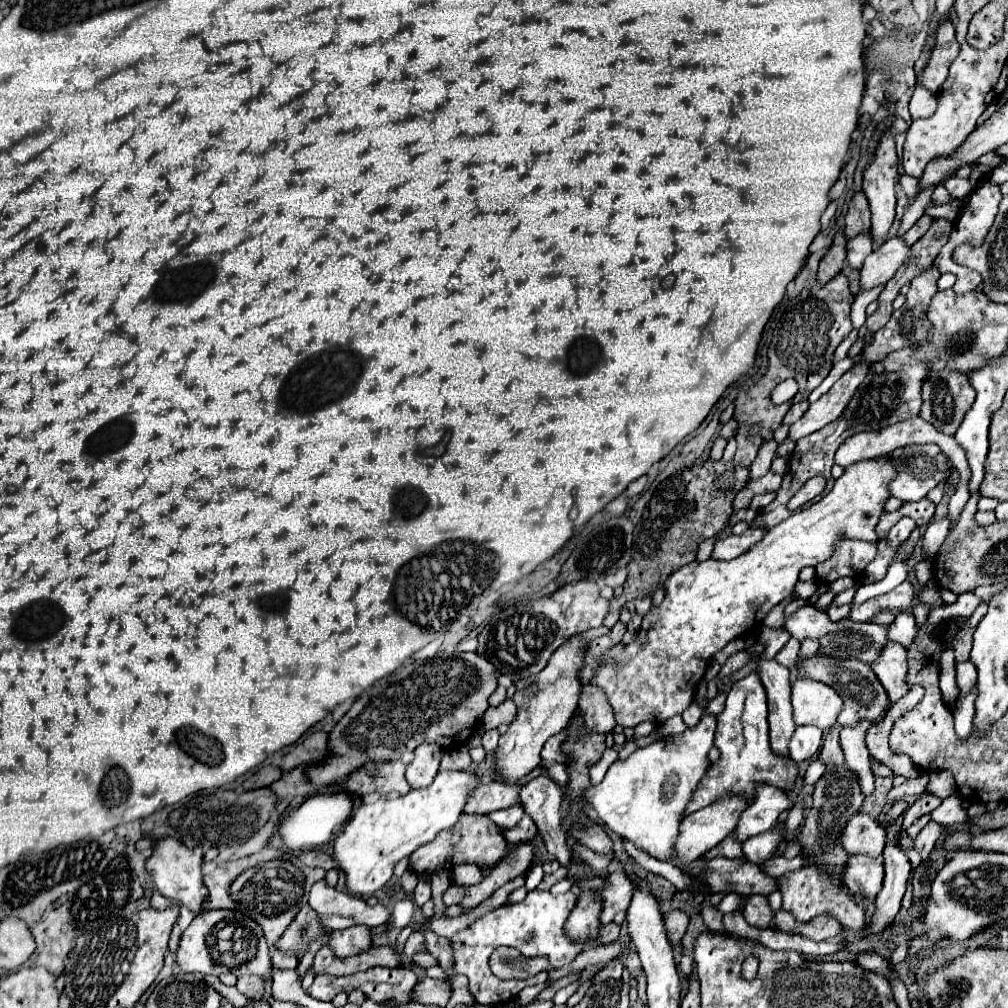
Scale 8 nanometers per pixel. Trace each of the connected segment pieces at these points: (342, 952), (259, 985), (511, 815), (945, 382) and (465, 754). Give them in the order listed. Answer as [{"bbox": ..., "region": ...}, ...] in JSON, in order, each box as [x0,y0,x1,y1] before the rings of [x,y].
[{"bbox":[329,926,371,958],"region":[[[351,926],[345,930],[331,932],[329,946],[335,950],[339,958],[355,956],[359,952],[365,952],[371,946],[371,934],[367,926]]]},{"bbox":[237,976,265,1000],"region":[[[239,976],[237,980],[237,990],[241,994],[245,994],[247,998],[253,998],[253,1000],[259,1000],[263,994],[265,994],[265,980],[261,976]]]},{"bbox":[489,804,523,828],"region":[[[515,804],[515,806],[503,808],[503,810],[495,810],[495,812],[489,814],[489,818],[495,824],[499,824],[501,828],[513,828],[523,818],[523,806],[521,804]]]},{"bbox":[919,372,975,436],"region":[[[941,372],[941,378],[929,380],[923,386],[923,406],[919,416],[939,432],[955,436],[973,400],[975,390],[965,374]]]},{"bbox":[441,746,471,770],"region":[[[467,746],[457,748],[457,752],[445,752],[441,760],[441,770],[469,770],[471,768],[471,756]]]}]

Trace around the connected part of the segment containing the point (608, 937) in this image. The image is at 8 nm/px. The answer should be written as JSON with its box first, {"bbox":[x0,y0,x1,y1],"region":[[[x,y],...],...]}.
{"bbox":[589,922,619,946],"region":[[[611,922],[611,924],[607,924],[607,926],[601,926],[601,928],[599,928],[597,940],[595,940],[595,942],[589,942],[589,946],[611,944],[611,942],[617,942],[617,940],[619,940],[619,926]]]}

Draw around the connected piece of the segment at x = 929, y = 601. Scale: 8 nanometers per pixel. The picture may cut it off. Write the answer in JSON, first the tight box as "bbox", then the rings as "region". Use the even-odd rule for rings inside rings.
{"bbox":[917,588,943,608],"region":[[[921,588],[917,592],[917,598],[919,602],[925,602],[929,608],[937,608],[937,606],[943,606],[943,600],[941,600],[941,594],[937,588]]]}

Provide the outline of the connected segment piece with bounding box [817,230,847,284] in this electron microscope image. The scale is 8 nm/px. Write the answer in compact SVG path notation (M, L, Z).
M837 230L835 236L833 236L833 244L831 248L827 250L827 254L821 258L821 264L819 264L819 280L821 284L825 284L825 280L831 280L831 276L835 276L835 272L839 272L845 264L845 258L847 258L847 252L845 252L845 236L843 236L843 230Z

